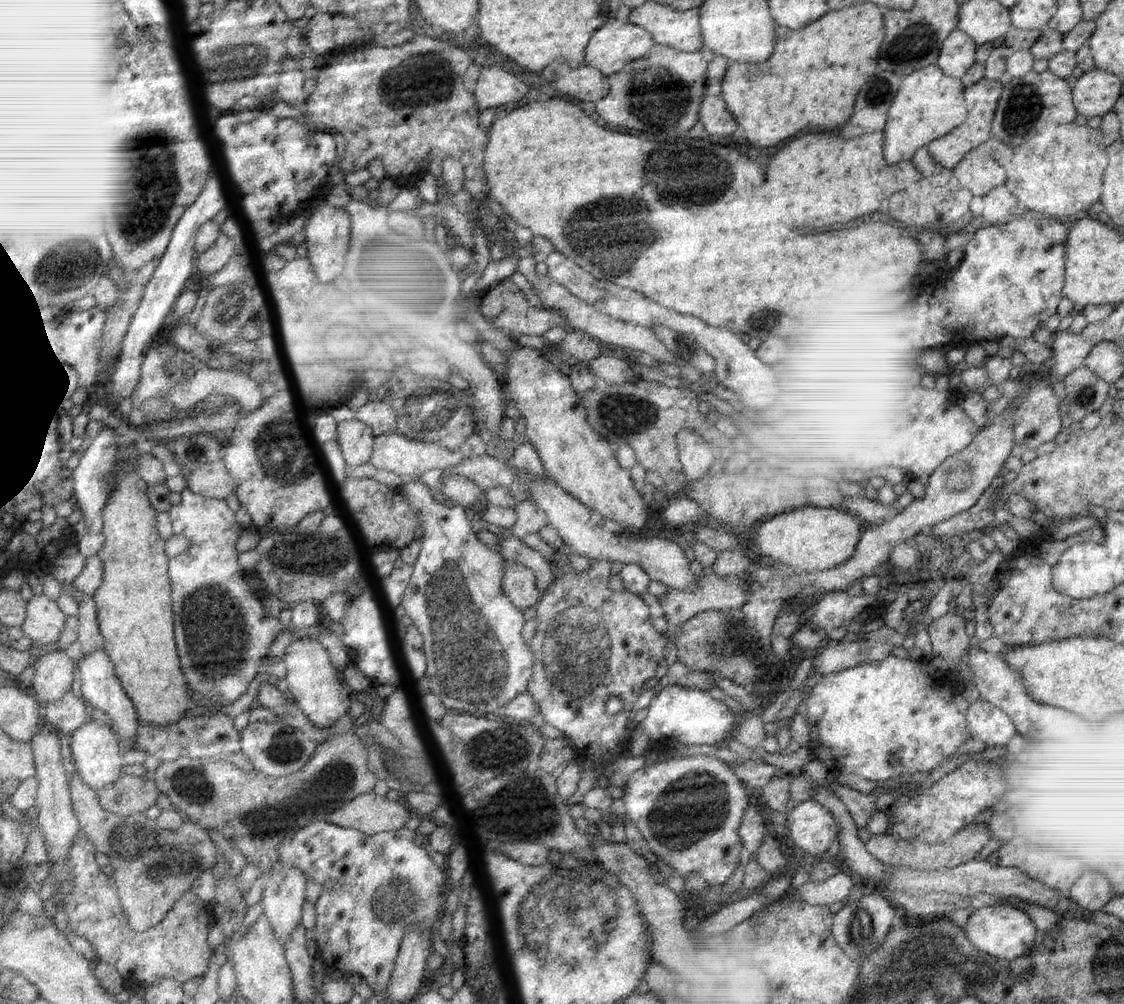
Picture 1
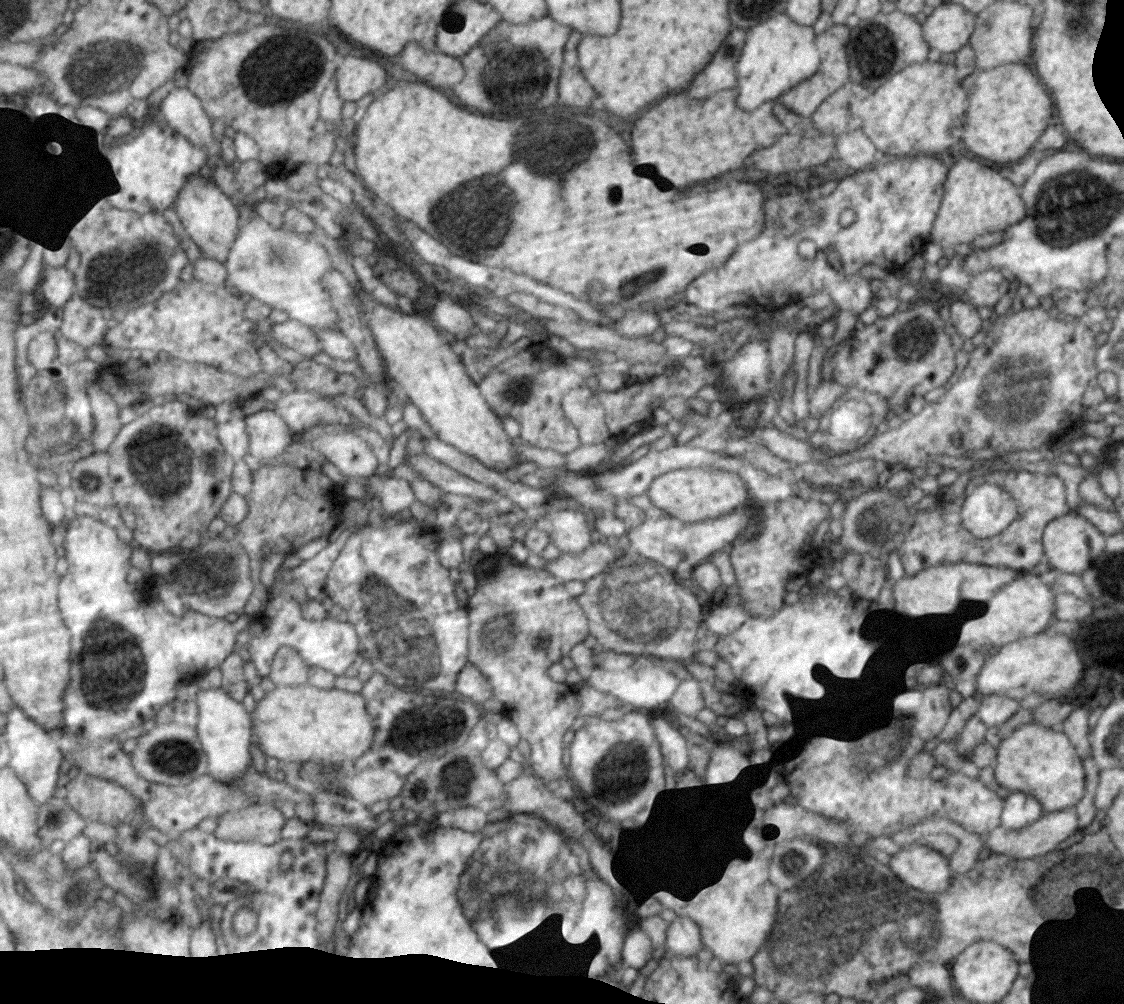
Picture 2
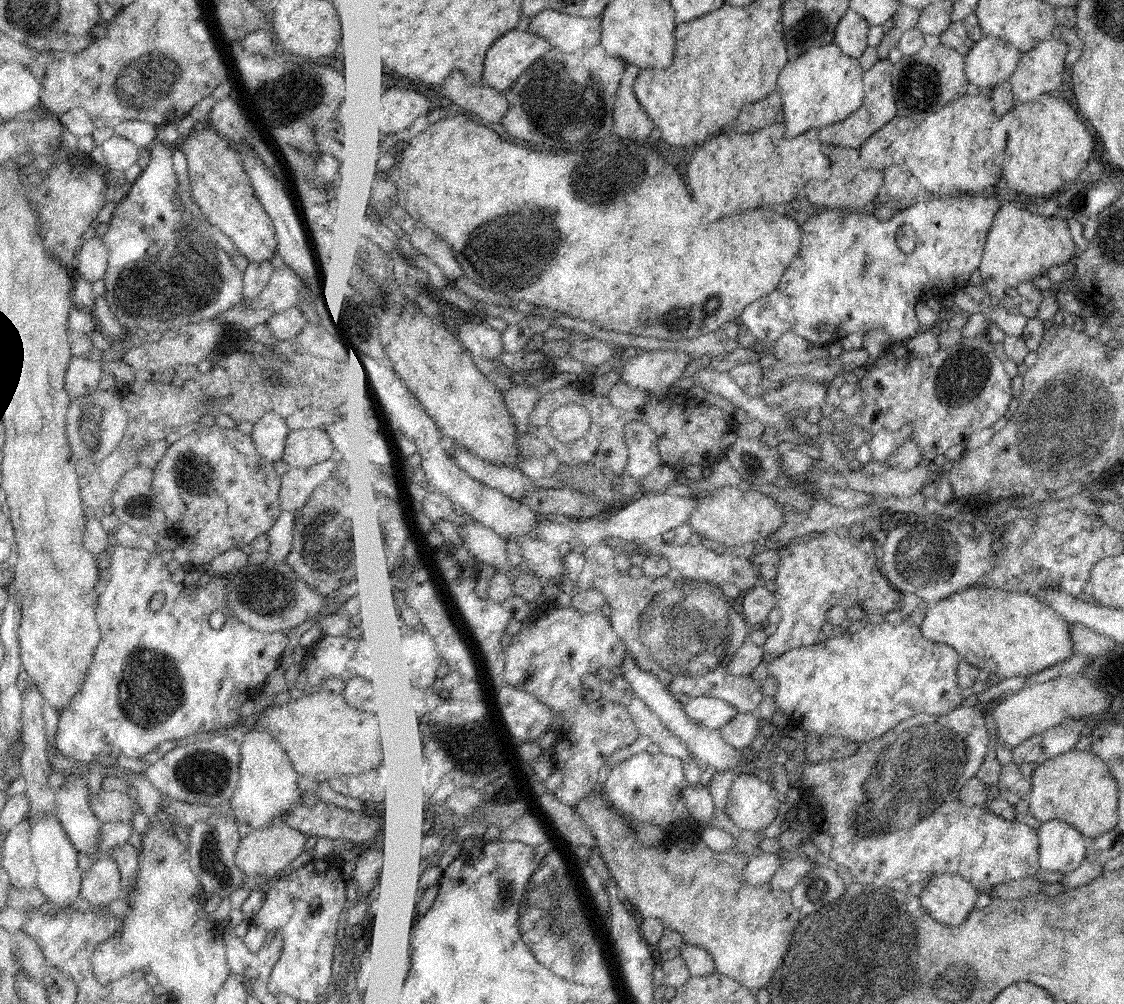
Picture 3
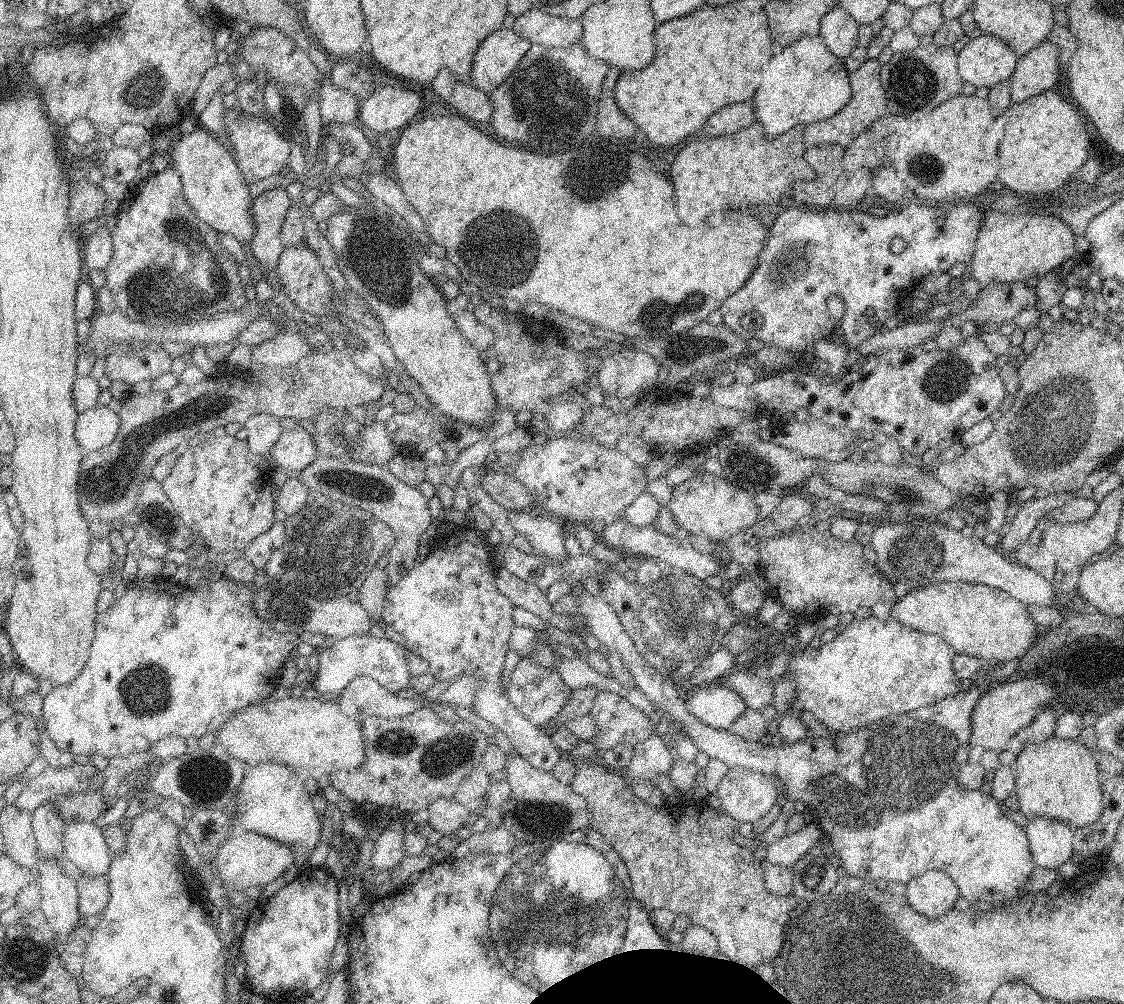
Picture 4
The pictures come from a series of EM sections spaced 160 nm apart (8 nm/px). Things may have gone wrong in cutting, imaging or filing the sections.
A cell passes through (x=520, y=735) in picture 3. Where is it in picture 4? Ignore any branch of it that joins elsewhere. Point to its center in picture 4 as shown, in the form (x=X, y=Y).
(x=538, y=694)

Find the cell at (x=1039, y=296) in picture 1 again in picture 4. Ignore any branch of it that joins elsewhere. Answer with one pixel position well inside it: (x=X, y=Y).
(x=810, y=254)

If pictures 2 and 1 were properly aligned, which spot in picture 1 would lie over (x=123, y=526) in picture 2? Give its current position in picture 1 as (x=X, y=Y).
(x=245, y=506)

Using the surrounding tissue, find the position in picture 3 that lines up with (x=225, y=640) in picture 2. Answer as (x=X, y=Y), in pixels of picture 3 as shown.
(x=259, y=657)

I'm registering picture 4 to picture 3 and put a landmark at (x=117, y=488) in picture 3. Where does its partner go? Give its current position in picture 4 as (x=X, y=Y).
(x=118, y=491)

